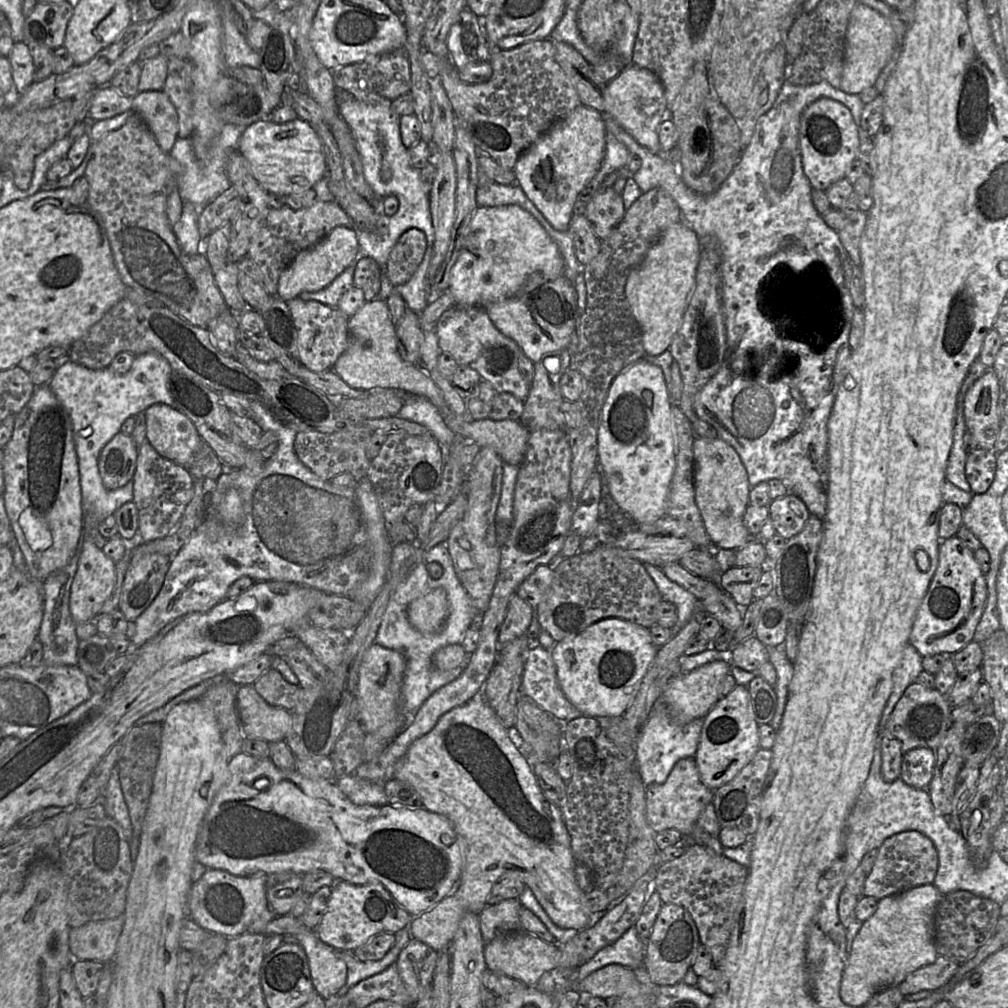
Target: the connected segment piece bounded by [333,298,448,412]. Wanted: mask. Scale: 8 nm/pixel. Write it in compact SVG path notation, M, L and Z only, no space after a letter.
M372 299L348 319L349 341L345 352L333 366L342 380L354 389L391 388L426 398L438 410L447 408L442 392L416 363L404 361L397 349L396 324L386 300Z

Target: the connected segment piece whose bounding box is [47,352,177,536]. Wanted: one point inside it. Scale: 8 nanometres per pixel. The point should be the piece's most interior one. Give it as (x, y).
(98, 401)

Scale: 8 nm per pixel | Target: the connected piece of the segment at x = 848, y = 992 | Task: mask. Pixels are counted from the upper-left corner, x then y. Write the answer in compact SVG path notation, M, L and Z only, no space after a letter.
M926 884L879 900L876 912L863 923L852 944L840 987L845 1004L864 1007L876 993L898 987L910 973L937 959L935 912L944 896L935 885Z

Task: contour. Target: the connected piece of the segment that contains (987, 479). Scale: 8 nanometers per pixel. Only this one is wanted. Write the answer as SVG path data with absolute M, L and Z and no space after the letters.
M977 448L968 453L965 473L973 494L985 493L991 486L997 467L997 453L994 450Z

